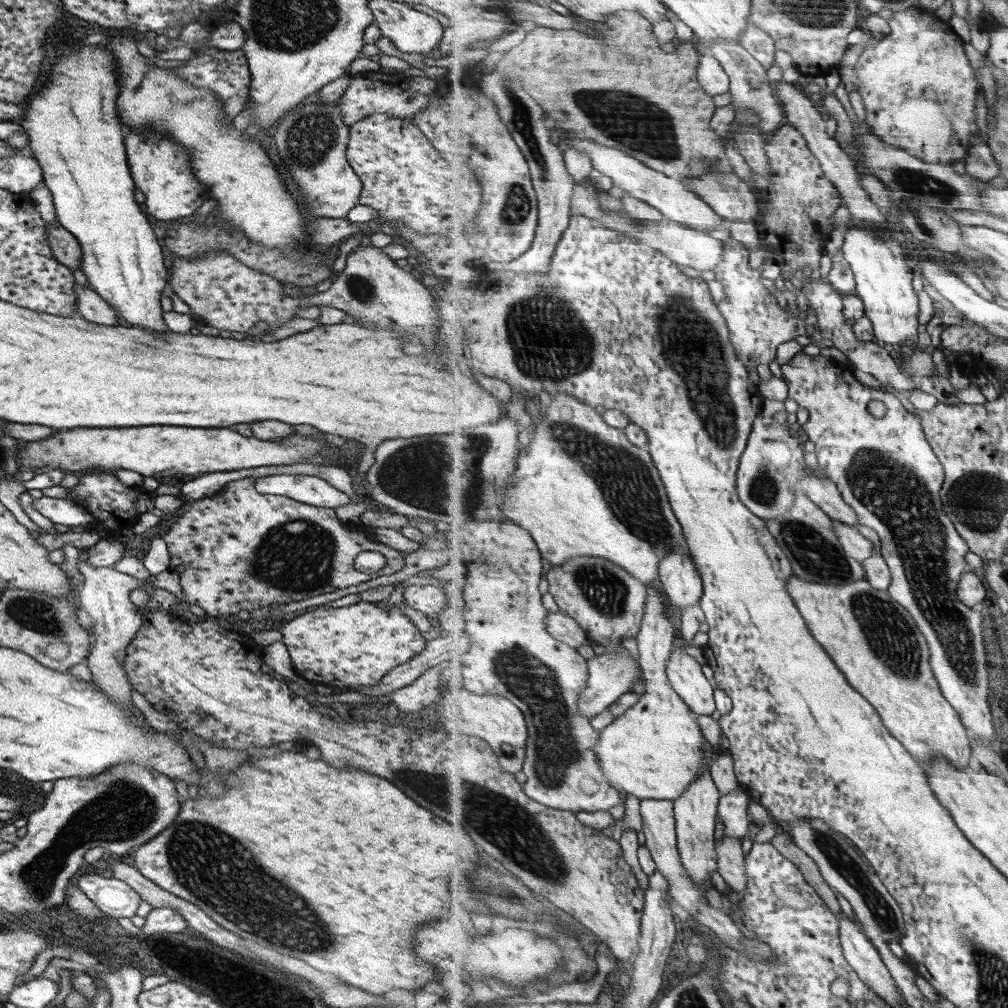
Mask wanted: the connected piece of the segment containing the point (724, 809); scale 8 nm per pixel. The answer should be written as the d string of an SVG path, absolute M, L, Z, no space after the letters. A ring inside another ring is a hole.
M741 786L730 795L721 797L718 816L724 825L724 835L739 839L747 837L753 821L747 811L751 797L754 796Z

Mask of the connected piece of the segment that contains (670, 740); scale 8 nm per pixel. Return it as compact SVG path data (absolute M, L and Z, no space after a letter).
M658 583L647 586L646 616L636 637L646 693L633 708L601 731L602 740L598 742L596 751L605 778L617 790L638 796L641 800L675 801L682 798L701 777L701 772L708 768L704 747L708 744L708 738L702 731L697 715L671 684L667 663L674 648L675 628L667 616L669 604L660 586Z

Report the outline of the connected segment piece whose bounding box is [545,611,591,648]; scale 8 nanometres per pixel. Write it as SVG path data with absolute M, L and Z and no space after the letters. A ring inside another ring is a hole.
M562 611L551 613L546 619L547 630L553 637L561 642L566 642L569 646L579 648L579 646L590 645L587 632L579 626L575 618Z

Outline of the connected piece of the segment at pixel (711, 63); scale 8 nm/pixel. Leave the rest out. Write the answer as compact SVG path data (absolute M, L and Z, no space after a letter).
M702 53L697 72L699 84L712 97L730 92L730 78L722 62L712 54Z

